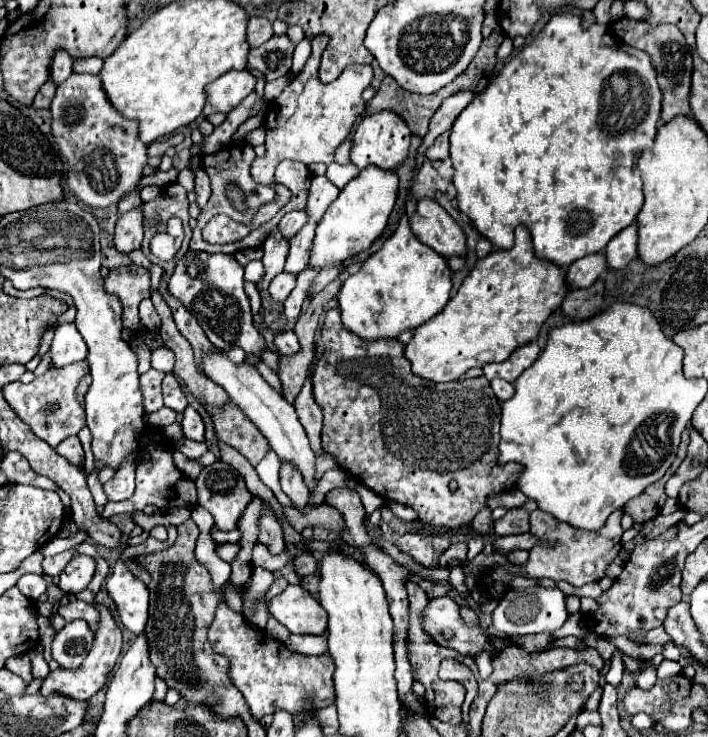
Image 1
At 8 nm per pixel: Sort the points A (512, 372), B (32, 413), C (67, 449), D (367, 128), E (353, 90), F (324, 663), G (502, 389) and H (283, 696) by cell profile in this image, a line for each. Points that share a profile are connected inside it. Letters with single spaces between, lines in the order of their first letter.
A
B
C
D
E
F H
G

